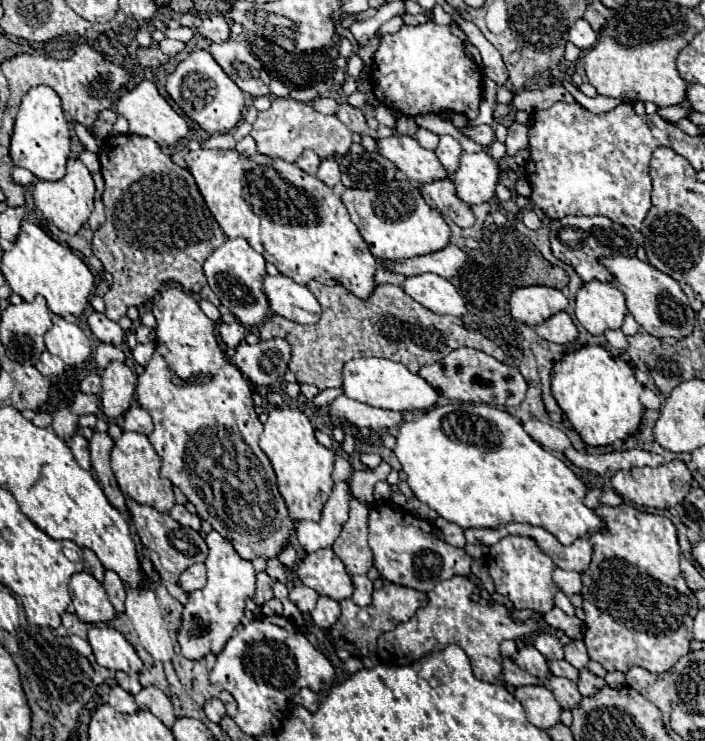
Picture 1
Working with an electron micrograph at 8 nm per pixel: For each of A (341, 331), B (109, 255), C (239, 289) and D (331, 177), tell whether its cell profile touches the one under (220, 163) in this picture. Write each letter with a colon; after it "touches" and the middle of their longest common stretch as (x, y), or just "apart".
A: touches (345, 289)
B: touches (206, 203)
C: touches (250, 245)
D: touches (323, 182)

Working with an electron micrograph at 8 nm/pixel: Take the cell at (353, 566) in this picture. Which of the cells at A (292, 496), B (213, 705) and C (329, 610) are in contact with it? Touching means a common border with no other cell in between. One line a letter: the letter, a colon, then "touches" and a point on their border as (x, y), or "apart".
A: apart
B: apart
C: apart

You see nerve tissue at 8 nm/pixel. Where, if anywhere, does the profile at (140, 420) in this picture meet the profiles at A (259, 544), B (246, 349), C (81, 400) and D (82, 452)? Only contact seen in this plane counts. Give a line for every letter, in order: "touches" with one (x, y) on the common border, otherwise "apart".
A: touches (149, 415)
B: apart
C: apart
D: apart

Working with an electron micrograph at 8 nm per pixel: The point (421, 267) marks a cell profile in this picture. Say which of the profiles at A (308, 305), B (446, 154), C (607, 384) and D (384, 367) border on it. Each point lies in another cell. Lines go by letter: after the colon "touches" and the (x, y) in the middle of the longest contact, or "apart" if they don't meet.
A: apart
B: apart
C: apart
D: apart

